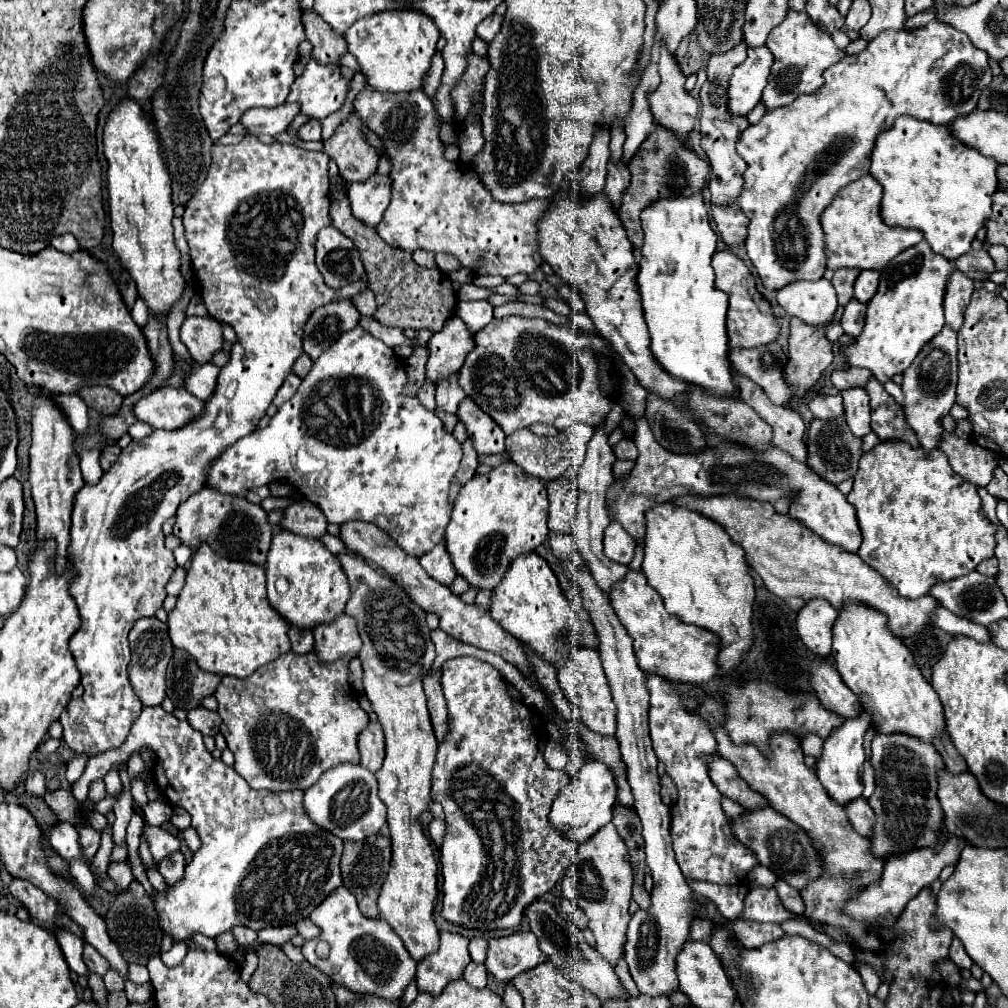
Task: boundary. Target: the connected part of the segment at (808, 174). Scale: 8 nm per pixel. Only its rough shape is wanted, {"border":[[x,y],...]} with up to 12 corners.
{"border":[[881,32],[737,140],[769,290],[823,276],[819,216],[897,116],[969,114],[989,56]]}

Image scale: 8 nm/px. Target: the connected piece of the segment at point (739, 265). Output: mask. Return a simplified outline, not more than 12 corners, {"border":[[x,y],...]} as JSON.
{"border":[[717,250],[715,286],[729,296],[731,348],[769,344],[779,334],[755,276]]}

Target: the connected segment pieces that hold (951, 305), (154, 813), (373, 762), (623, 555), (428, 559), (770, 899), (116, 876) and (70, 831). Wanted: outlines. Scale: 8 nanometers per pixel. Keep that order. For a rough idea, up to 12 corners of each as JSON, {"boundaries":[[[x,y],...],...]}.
{"boundaries":[[[959,270],[945,286],[945,322],[957,330],[975,286]],[[165,800],[149,802],[143,812],[145,820],[161,826],[171,818]],[[381,724],[359,734],[361,766],[377,772],[385,758]],[[611,522],[605,530],[603,552],[627,566],[635,554],[635,540]],[[443,542],[419,564],[433,580],[451,586],[457,576]],[[753,886],[743,918],[759,922],[791,920],[773,886]],[[111,862],[107,874],[121,888],[133,880],[131,866]],[[55,824],[49,842],[65,860],[89,860],[81,854],[79,830]]]}

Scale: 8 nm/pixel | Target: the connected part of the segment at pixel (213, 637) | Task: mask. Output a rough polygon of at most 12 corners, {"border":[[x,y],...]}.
{"border":[[193,554],[169,638],[245,678],[291,650],[265,568]]}

